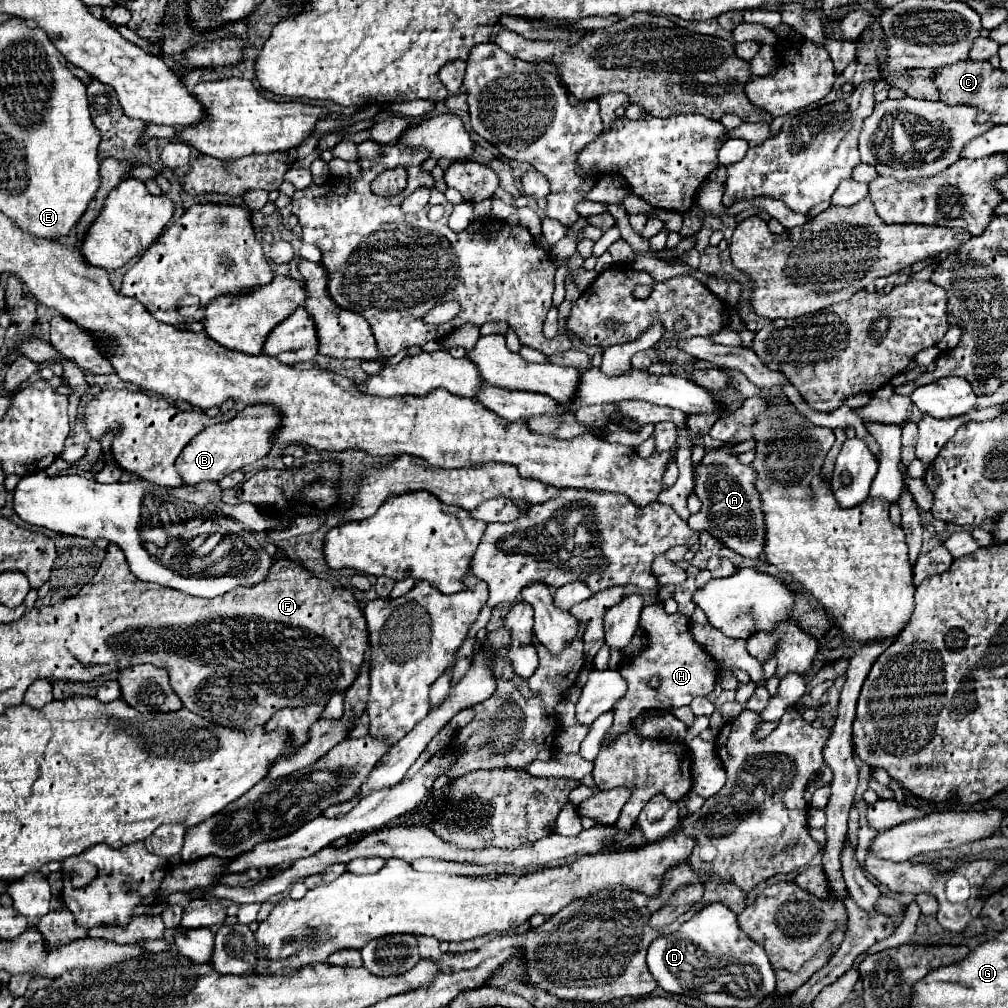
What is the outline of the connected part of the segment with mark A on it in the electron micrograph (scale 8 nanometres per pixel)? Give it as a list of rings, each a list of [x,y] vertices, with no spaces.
[[[726,442],[718,448],[706,450],[700,464],[694,466],[694,494],[700,498],[702,508],[688,518],[688,526],[696,532],[708,532],[718,542],[728,546],[746,558],[764,558],[766,546],[766,522],[762,512],[762,498],[754,486],[756,472],[752,466],[744,466],[732,448],[738,442]]]

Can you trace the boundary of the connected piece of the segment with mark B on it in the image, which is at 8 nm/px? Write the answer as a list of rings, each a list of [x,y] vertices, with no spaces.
[[[248,406],[242,408],[232,420],[206,428],[178,456],[176,470],[180,478],[186,486],[196,486],[200,482],[218,482],[226,474],[256,462],[270,452],[274,444],[270,434],[274,434],[276,424],[278,418],[274,418],[274,410],[270,410],[270,406]]]

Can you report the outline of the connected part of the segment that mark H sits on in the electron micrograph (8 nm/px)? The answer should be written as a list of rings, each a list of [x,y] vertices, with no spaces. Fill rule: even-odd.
[[[663,604],[646,606],[640,614],[640,628],[646,632],[646,648],[638,658],[624,664],[622,676],[628,682],[628,692],[614,706],[614,724],[606,734],[606,740],[626,732],[630,722],[642,714],[642,710],[674,710],[692,702],[694,696],[708,696],[718,680],[718,662],[710,656],[690,634],[686,616],[666,614]],[[652,676],[660,678],[656,688],[650,686]]]

